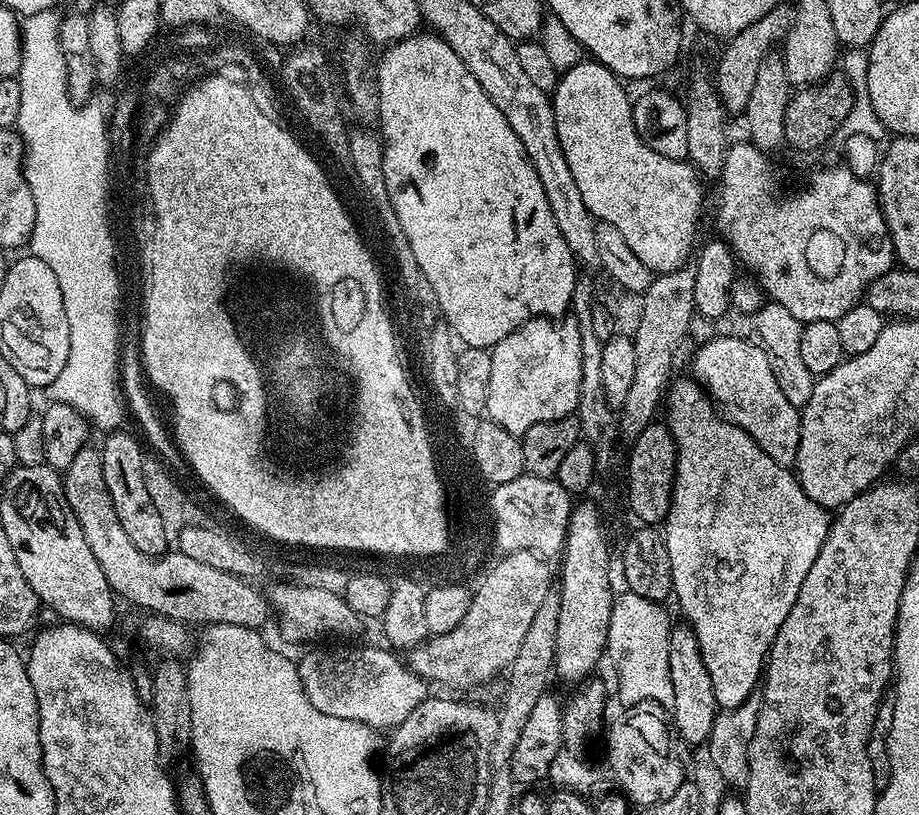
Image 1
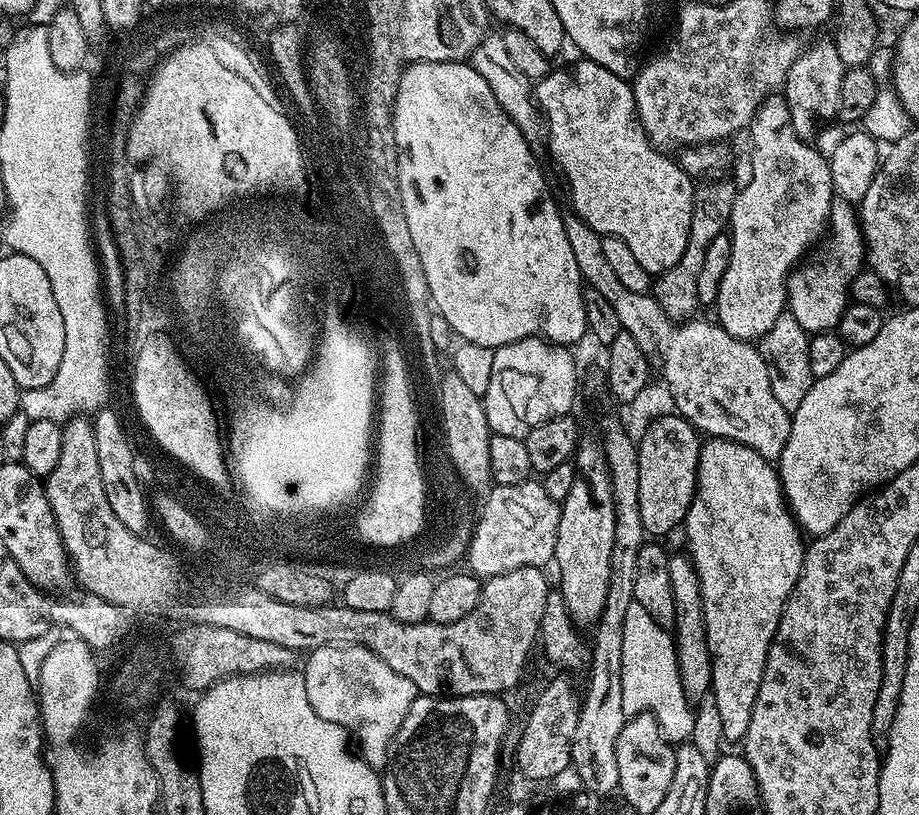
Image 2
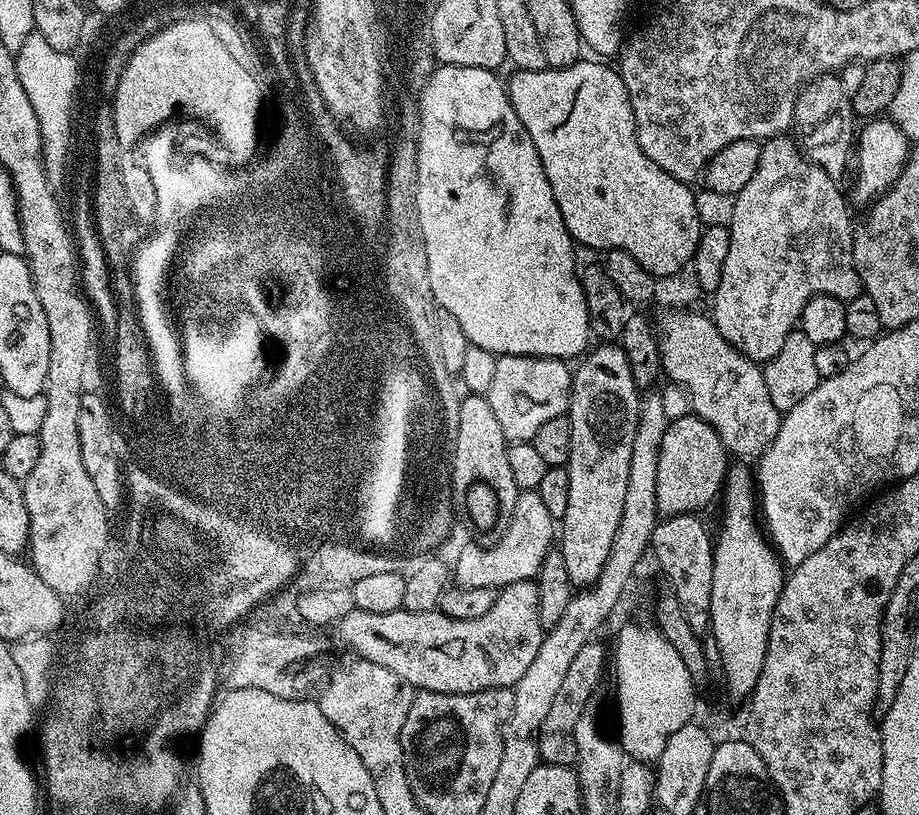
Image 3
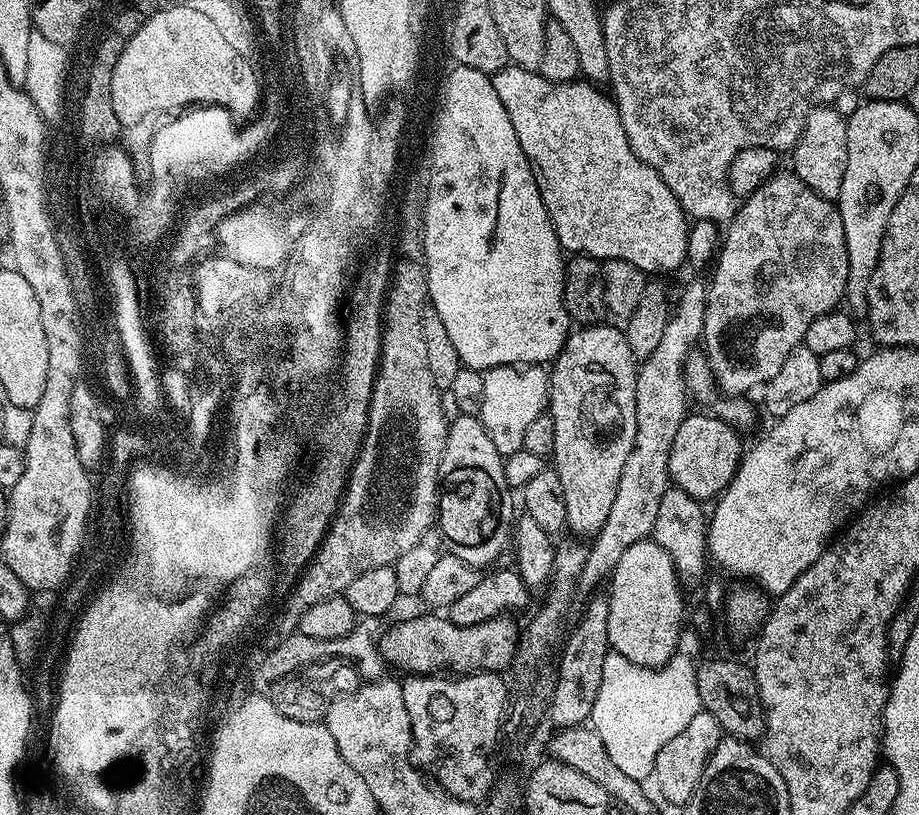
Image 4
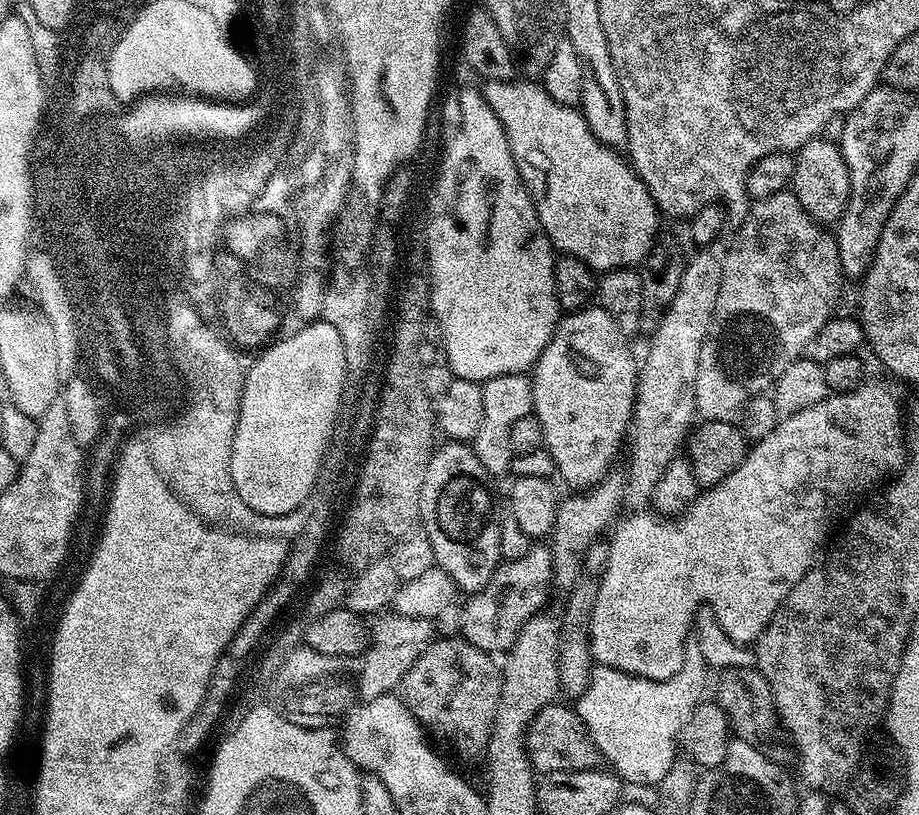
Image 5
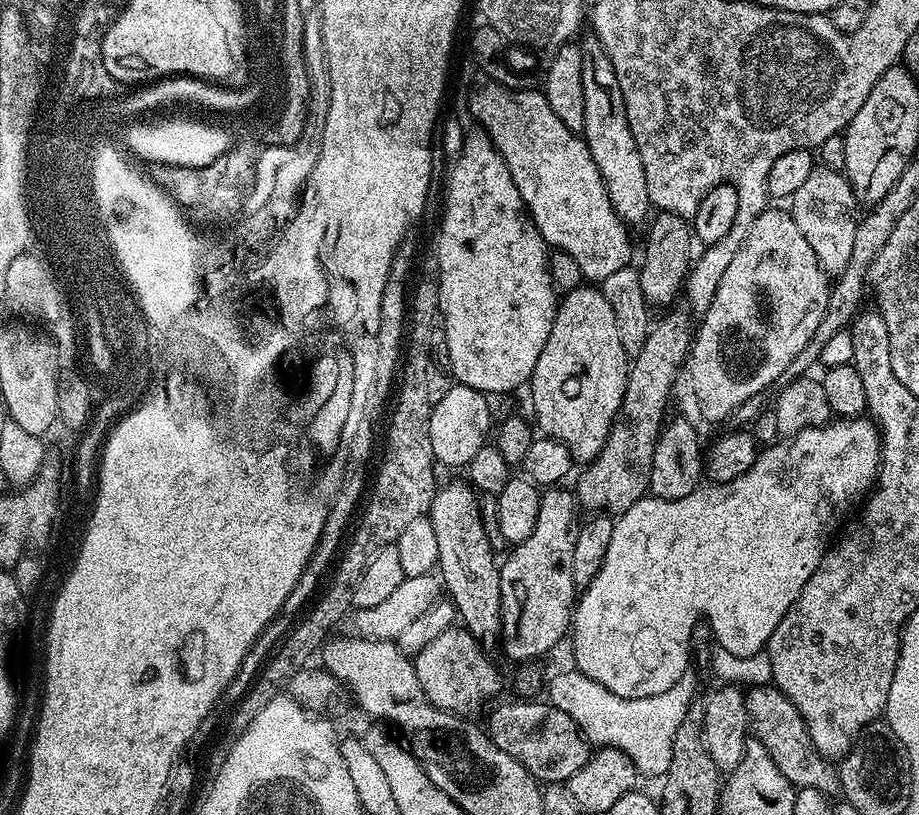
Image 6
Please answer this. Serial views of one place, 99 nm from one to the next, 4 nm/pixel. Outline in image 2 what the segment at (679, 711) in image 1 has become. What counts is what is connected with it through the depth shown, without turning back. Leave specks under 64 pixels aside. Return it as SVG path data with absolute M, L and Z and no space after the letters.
M669 555L670 562L670 590L674 590L674 633L676 645L676 662L678 678L682 680L684 692L689 701L696 702L699 696L707 697L712 686L712 659L710 646L706 642L706 622L702 610L702 592L698 582L698 574L694 570L687 555Z

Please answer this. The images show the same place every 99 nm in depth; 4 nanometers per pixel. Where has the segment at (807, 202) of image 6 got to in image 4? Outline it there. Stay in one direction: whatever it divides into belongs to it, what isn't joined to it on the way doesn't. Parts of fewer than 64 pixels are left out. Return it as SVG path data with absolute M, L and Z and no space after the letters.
M821 106L812 109L811 114L804 120L804 129L800 135L800 141L796 147L791 149L792 156L791 167L794 169L794 176L797 181L801 180L810 191L813 197L819 198L824 202L836 202L840 199L840 191L842 190L842 177L846 175L846 130L848 129L848 121L845 116L838 114L838 110L834 106Z

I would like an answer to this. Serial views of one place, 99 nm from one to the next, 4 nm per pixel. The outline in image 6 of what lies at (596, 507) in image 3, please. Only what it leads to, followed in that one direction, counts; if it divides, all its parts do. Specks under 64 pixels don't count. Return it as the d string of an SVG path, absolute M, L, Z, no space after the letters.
M581 286L563 293L556 305L554 326L550 326L550 338L538 354L538 362L532 371L532 408L536 411L535 423L540 423L539 431L545 436L562 442L570 450L573 461L590 462L600 453L610 426L622 406L622 394L626 394L626 382L630 358L625 354L618 339L618 322L614 322L614 310L606 302L603 291L596 286Z

